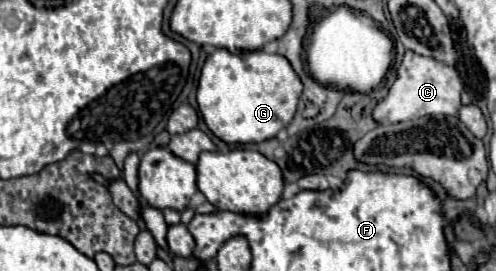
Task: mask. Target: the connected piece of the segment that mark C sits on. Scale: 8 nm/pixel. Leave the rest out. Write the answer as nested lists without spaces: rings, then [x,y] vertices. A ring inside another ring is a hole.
[[[406,51],[404,59],[396,71],[396,81],[388,89],[388,93],[376,103],[372,111],[372,119],[382,123],[402,123],[420,119],[426,115],[456,115],[462,107],[460,93],[462,93],[462,81],[454,67],[446,65],[444,61],[438,61],[434,57],[424,57],[414,51]]]

